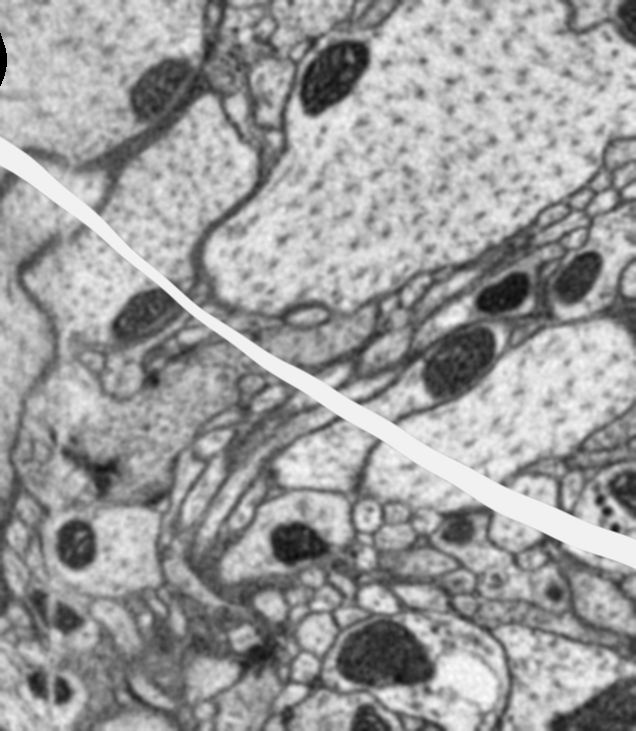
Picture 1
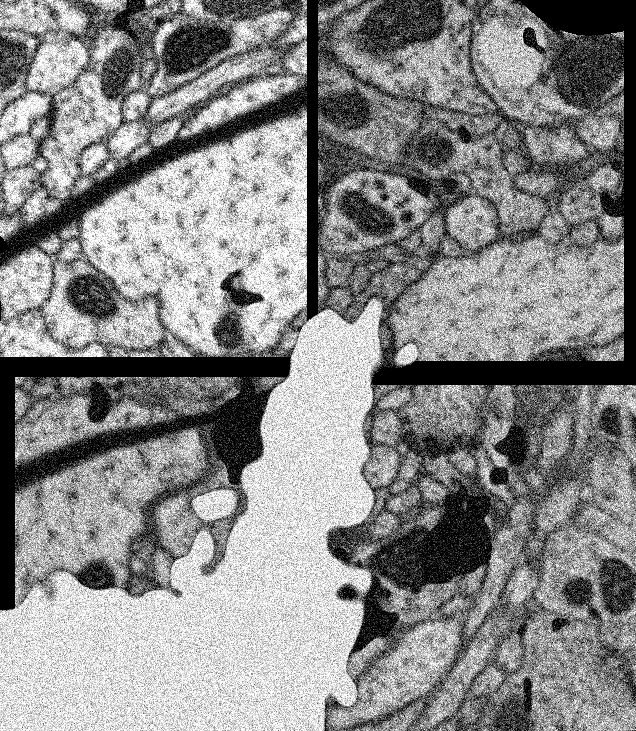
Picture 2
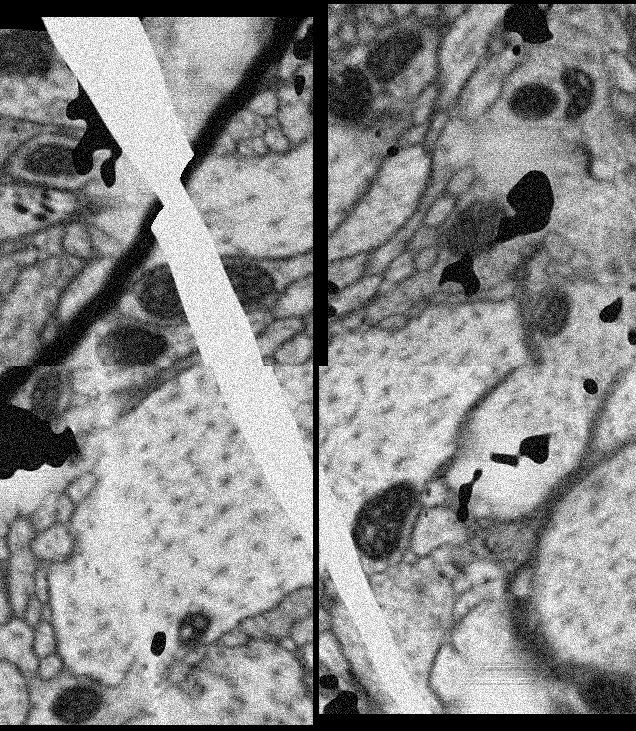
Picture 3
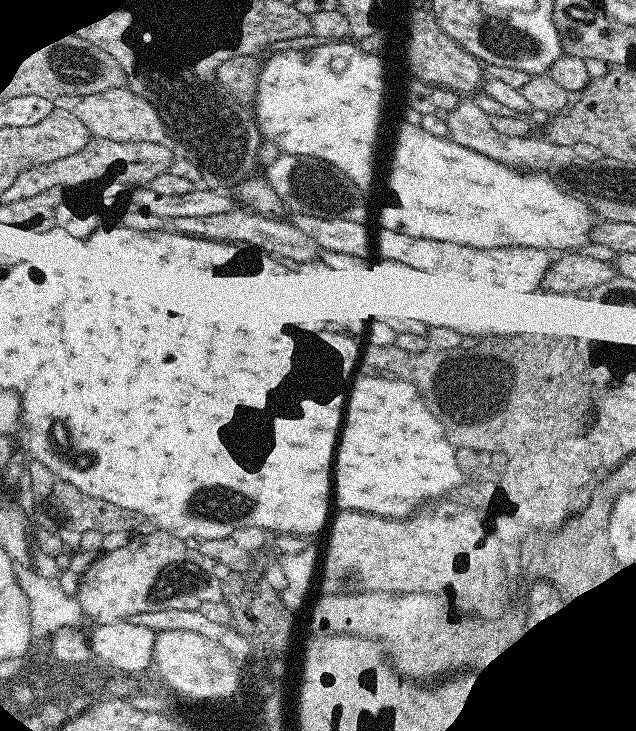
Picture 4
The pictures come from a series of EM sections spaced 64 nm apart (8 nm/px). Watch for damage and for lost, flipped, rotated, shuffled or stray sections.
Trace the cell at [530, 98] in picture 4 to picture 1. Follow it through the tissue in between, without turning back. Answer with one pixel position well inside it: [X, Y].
[315, 634]

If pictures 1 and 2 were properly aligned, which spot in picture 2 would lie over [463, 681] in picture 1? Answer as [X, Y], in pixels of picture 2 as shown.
[510, 51]

